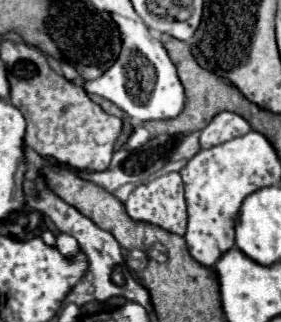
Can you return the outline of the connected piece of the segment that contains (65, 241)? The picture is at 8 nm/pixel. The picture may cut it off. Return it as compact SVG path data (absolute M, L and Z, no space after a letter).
M58 233L56 235L56 243L58 243L58 249L66 255L66 257L72 257L78 253L78 241L72 237L72 235L66 235L66 233Z

